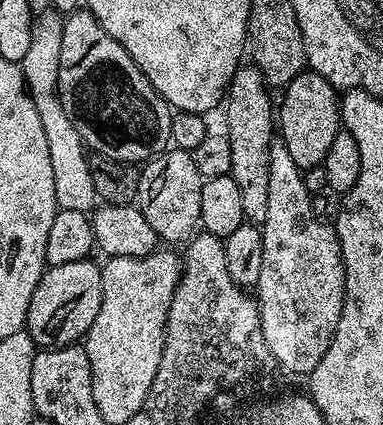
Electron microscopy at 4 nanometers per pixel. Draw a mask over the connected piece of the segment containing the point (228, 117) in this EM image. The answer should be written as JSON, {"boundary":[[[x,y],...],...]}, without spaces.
{"boundary":[[[252,63],[242,64],[225,90],[225,128],[231,145],[230,174],[239,186],[246,222],[264,226],[267,219],[269,147],[275,141],[275,101],[269,98],[270,86],[265,84],[261,70]]]}

